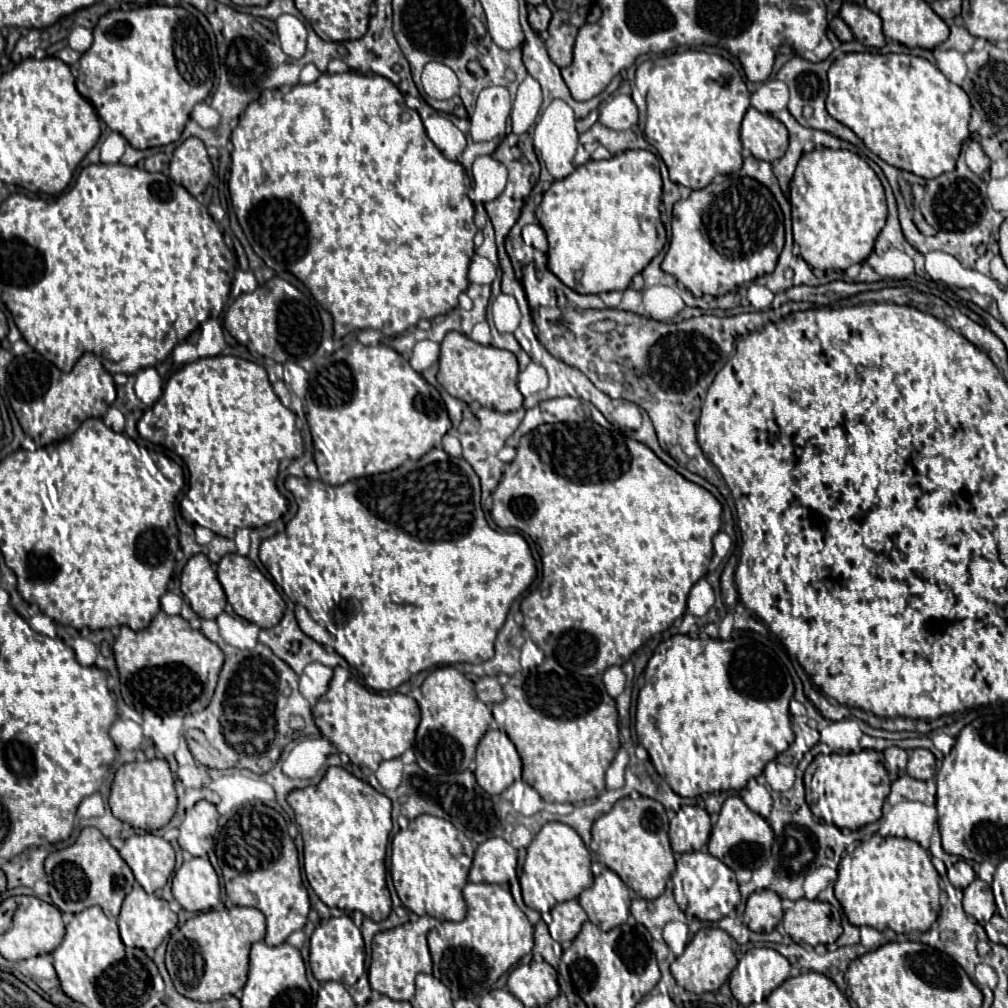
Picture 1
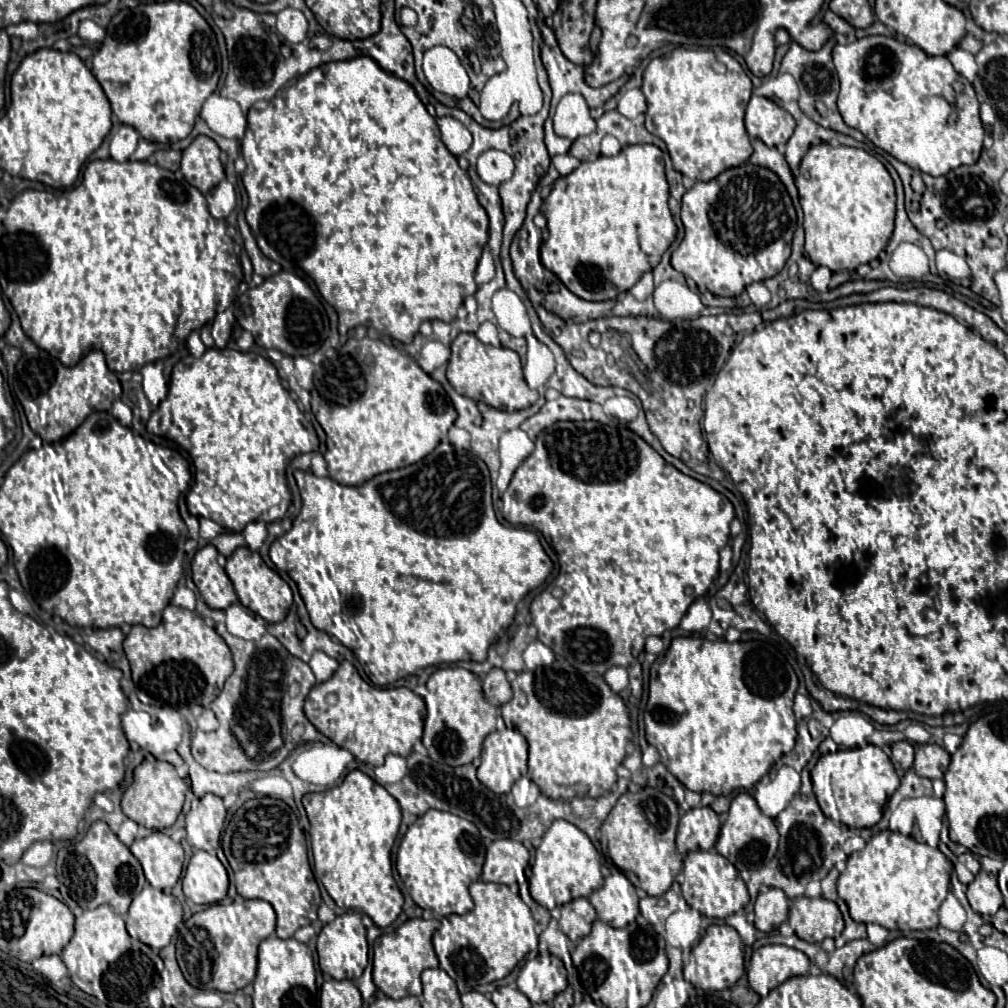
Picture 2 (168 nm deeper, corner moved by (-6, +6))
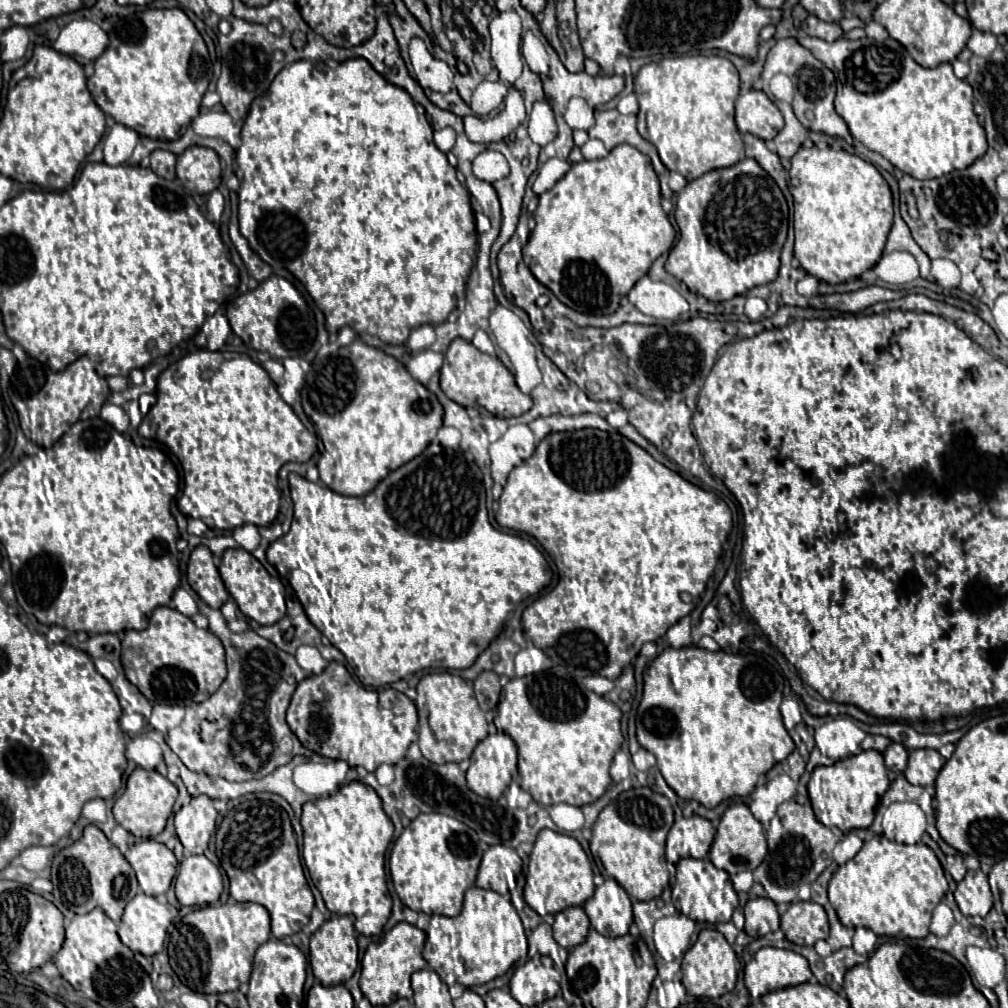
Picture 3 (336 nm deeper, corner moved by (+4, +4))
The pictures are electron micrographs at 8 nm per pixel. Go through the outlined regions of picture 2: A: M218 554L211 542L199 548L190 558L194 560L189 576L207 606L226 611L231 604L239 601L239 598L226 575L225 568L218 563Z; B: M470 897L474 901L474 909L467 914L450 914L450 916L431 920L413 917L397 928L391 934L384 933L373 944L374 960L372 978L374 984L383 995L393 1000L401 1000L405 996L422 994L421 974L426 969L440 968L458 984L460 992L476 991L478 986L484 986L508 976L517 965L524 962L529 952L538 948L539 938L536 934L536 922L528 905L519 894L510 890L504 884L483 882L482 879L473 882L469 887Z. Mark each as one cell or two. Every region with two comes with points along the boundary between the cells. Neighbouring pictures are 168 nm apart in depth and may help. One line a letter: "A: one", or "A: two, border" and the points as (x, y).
A: one
B: two, border (440, 918), (438, 926), (432, 934), (433, 950), (438, 959)

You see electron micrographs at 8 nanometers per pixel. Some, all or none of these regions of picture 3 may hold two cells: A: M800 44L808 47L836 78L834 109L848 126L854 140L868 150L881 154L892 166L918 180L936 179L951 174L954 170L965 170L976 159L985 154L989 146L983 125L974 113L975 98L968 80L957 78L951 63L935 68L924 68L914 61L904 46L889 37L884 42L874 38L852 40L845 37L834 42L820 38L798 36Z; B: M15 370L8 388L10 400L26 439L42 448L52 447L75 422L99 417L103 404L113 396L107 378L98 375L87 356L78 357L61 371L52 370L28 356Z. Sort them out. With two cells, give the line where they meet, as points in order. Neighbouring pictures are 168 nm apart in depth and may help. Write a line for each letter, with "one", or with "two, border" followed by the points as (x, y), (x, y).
A: one
B: one

